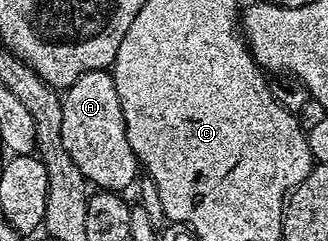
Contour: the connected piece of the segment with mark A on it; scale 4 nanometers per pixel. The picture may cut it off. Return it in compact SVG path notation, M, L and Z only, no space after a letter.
M108 70L86 72L86 76L78 76L78 80L63 91L62 144L70 160L78 164L80 175L93 187L124 192L132 181L132 185L137 181L136 154L126 136L118 88L114 88L114 80Z

